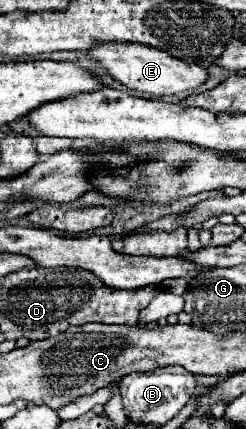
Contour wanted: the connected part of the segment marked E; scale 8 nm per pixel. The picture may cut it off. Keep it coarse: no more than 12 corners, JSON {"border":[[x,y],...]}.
{"border":[[101,42],[85,54],[113,80],[155,96],[197,88],[199,64],[149,46]]}

